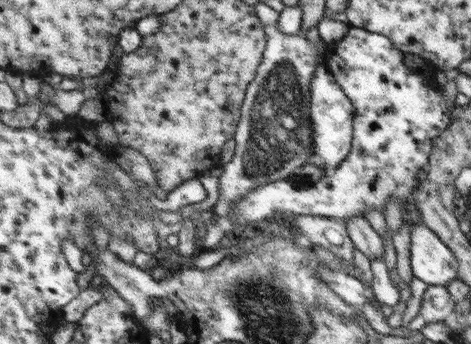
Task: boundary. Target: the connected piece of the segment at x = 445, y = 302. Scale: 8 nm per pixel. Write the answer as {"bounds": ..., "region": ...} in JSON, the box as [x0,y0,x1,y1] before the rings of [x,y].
{"bounds":[420,285,455,323],"region":[[[429,285],[420,304],[420,314],[426,323],[449,321],[454,316],[455,301],[444,286]]]}

